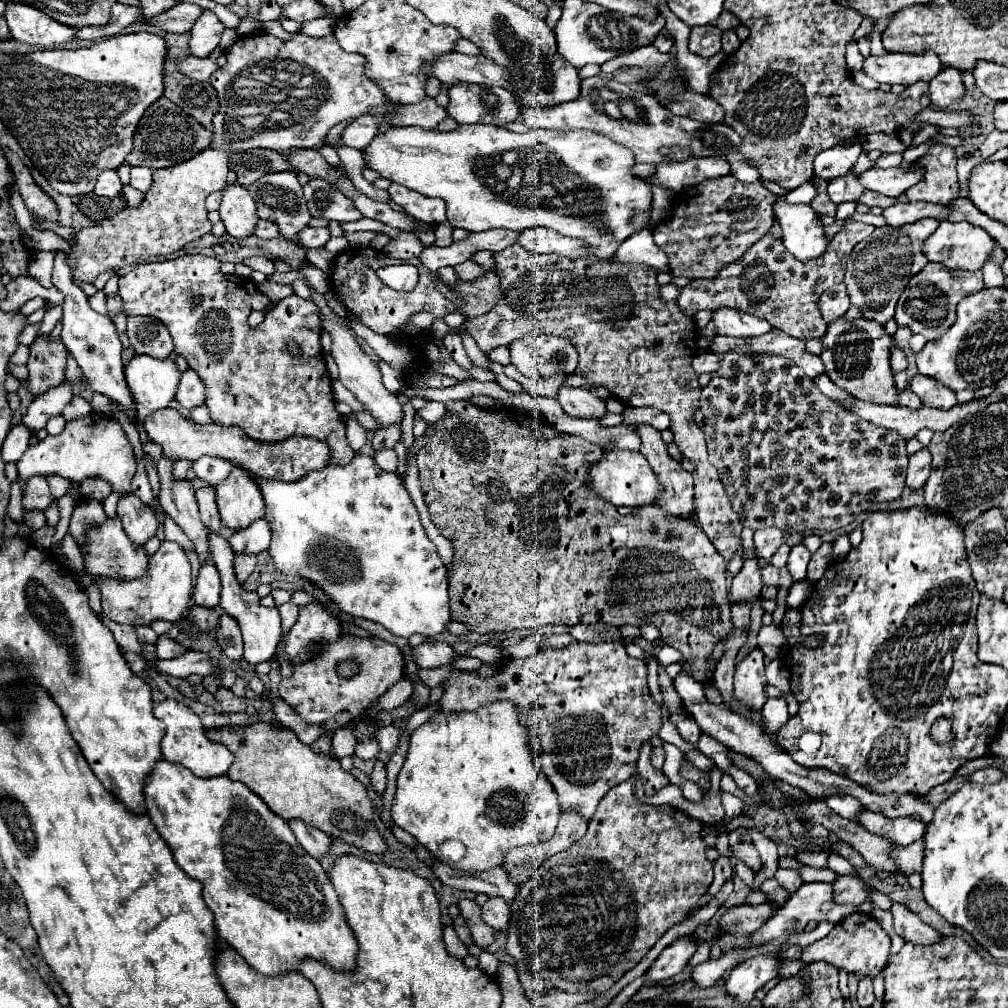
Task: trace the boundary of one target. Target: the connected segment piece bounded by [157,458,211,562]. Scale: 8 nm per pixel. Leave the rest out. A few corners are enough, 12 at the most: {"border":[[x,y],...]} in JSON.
{"border":[[169,458],[157,464],[161,508],[211,562],[209,528],[199,518],[195,488],[173,478]]}

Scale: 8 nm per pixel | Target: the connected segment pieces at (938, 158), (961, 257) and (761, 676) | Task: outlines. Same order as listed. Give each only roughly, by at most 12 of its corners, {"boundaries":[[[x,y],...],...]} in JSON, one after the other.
{"boundaries":[[[933,146],[917,166],[909,200],[949,204],[959,198],[955,150]],[[941,220],[923,244],[929,262],[979,270],[995,240],[969,222]],[[761,648],[735,666],[735,700],[763,708]]]}

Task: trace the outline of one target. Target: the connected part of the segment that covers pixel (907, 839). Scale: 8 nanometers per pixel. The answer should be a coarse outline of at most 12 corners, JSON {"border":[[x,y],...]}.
{"border":[[863,810],[871,834],[907,846],[925,834],[919,818],[883,818]]}

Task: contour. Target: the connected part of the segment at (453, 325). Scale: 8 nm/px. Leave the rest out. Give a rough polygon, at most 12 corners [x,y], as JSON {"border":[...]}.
{"border":[[447,312],[443,316],[451,330],[463,326],[465,316],[461,312]]}

